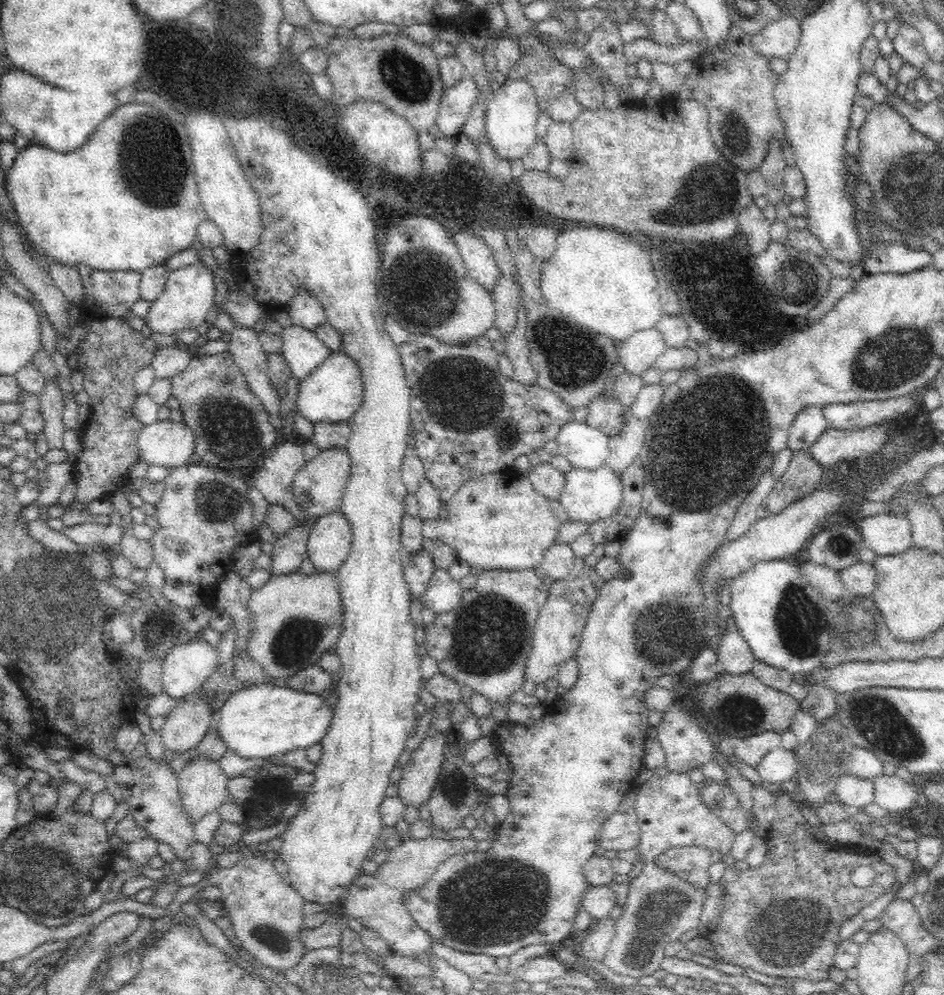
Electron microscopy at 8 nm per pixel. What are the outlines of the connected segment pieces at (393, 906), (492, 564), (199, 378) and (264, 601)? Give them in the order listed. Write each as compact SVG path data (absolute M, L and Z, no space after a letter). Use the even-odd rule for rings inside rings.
M409 840L391 850L387 861L382 863L371 875L360 874L344 903L344 915L362 923L363 928L370 929L386 942L390 952L408 958L421 959L433 954L433 940L424 932L414 919L410 918L404 907L403 897L406 892L421 888L446 860L454 855L479 852L476 840Z
M514 468L501 473L490 473L464 483L454 494L451 503L443 508L443 515L421 524L423 538L441 540L454 548L470 567L487 570L526 570L535 569L542 563L544 554L555 543L558 531L566 522L566 511L559 501L550 501L538 495L533 489L527 473L518 473Z
M224 352L218 356L204 356L192 359L186 370L171 378L173 404L184 413L184 423L194 431L195 461L201 464L214 464L220 468L246 468L254 464L264 452L270 452L276 443L277 426L272 422L269 413L262 407L257 396L250 390L246 379L239 371L236 363L229 352ZM229 376L231 384L226 387L224 378Z
M302 572L272 575L259 589L254 589L248 600L248 611L252 615L252 628L246 642L246 651L252 662L260 665L266 675L287 681L301 670L314 665L327 652L334 650L341 637L343 610L340 600L338 579L334 573L320 573L305 576Z

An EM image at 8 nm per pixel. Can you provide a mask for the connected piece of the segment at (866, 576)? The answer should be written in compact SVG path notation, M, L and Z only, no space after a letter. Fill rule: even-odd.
M861 562L839 572L845 594L870 599L877 583L875 567Z

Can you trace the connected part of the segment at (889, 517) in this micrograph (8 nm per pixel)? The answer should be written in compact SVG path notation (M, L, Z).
M890 513L862 519L856 524L862 547L880 556L898 556L914 547L911 522Z

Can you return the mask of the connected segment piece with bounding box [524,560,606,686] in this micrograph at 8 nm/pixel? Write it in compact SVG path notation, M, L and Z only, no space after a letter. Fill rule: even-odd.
M576 560L570 574L564 579L554 581L549 587L547 601L542 607L533 628L532 648L530 649L524 670L524 680L530 680L537 686L557 678L559 668L568 660L575 660L581 636L598 593L605 585L594 567L582 560Z

